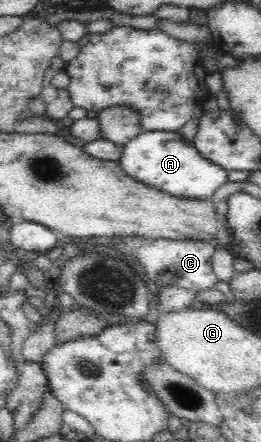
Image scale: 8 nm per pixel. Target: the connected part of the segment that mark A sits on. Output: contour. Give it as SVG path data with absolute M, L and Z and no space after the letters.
M141 131L123 148L122 155L116 161L122 171L132 180L146 184L163 194L196 201L208 200L228 181L224 169L200 157L192 141L184 141L177 135L168 136L163 131Z

